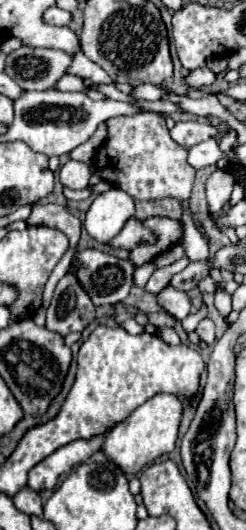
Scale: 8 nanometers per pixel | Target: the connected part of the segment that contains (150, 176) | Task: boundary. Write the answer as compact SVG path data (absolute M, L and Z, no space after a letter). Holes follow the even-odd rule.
M144 111L134 117L112 117L104 121L106 125L106 141L96 151L96 175L106 177L110 183L116 183L122 191L128 191L134 199L178 199L184 211L186 237L182 239L184 253L190 261L208 259L208 243L202 233L196 229L190 211L190 193L196 179L196 169L188 163L188 149L178 145L170 137L170 129L166 127L166 117L162 113ZM106 155L108 171L102 171ZM126 177L126 179L120 179Z

